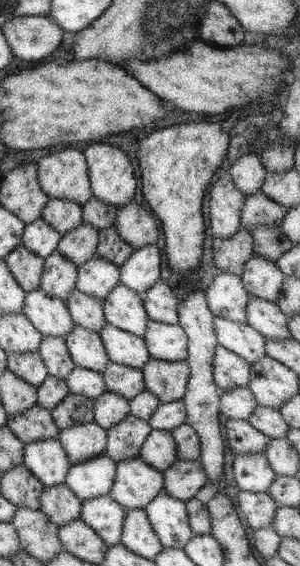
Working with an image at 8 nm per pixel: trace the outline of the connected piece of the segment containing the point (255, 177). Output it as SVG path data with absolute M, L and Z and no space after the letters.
M249 153L249 155L243 155L239 157L231 169L229 169L235 186L245 194L253 194L261 190L261 184L265 180L265 176L269 173L263 166L263 162L259 155Z

